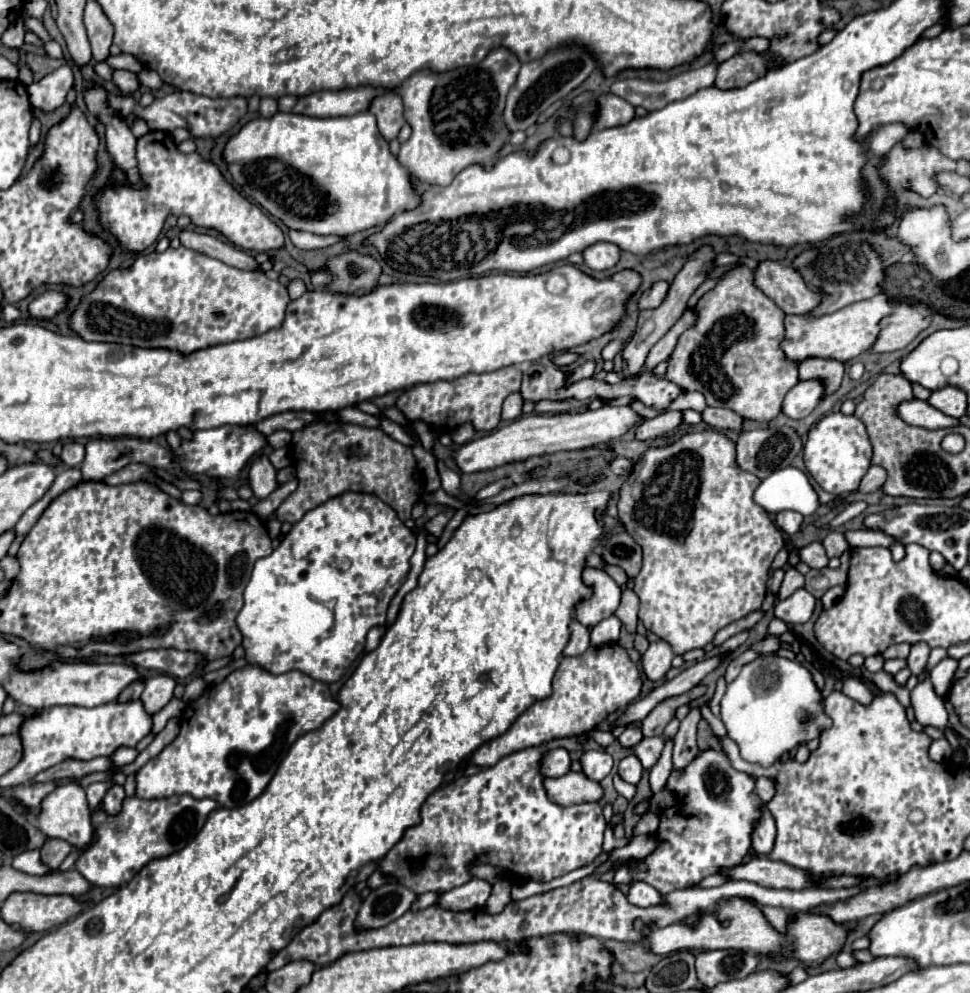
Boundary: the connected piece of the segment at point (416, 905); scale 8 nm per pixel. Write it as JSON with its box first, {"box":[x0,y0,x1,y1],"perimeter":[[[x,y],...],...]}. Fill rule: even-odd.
{"box":[409,892,437,912],"perimeter":[[[429,892],[429,894],[421,894],[419,898],[417,898],[417,902],[413,902],[413,906],[409,908],[411,912],[415,912],[415,910],[423,910],[423,908],[427,908],[427,906],[433,906],[433,904],[437,904],[437,894],[433,894],[433,892]]]}

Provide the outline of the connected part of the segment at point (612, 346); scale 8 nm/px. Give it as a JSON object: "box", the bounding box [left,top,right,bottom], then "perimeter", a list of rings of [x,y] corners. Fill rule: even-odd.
{"box":[601,340,625,360],"perimeter":[[[611,340],[611,342],[601,350],[601,358],[603,358],[603,360],[613,360],[623,346],[625,346],[623,340]]]}

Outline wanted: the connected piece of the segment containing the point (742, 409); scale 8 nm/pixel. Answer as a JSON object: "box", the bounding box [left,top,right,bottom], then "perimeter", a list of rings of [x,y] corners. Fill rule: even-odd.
{"box":[665,266,799,422],"perimeter":[[[739,266],[721,276],[715,288],[703,294],[693,306],[693,310],[697,310],[697,322],[685,328],[681,338],[677,340],[677,346],[669,356],[665,378],[669,382],[679,384],[685,392],[701,392],[709,406],[729,408],[741,418],[751,418],[757,422],[773,420],[781,412],[783,396],[799,382],[797,368],[789,364],[783,358],[783,352],[779,350],[785,334],[785,312],[755,286],[755,274],[747,266]]]}

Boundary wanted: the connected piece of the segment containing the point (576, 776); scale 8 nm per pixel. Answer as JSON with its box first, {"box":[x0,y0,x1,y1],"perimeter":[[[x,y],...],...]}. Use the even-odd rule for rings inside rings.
{"box":[545,772,603,806],"perimeter":[[[569,772],[561,778],[545,778],[545,790],[551,802],[559,806],[573,806],[581,802],[599,802],[603,796],[601,786],[581,772]]]}

